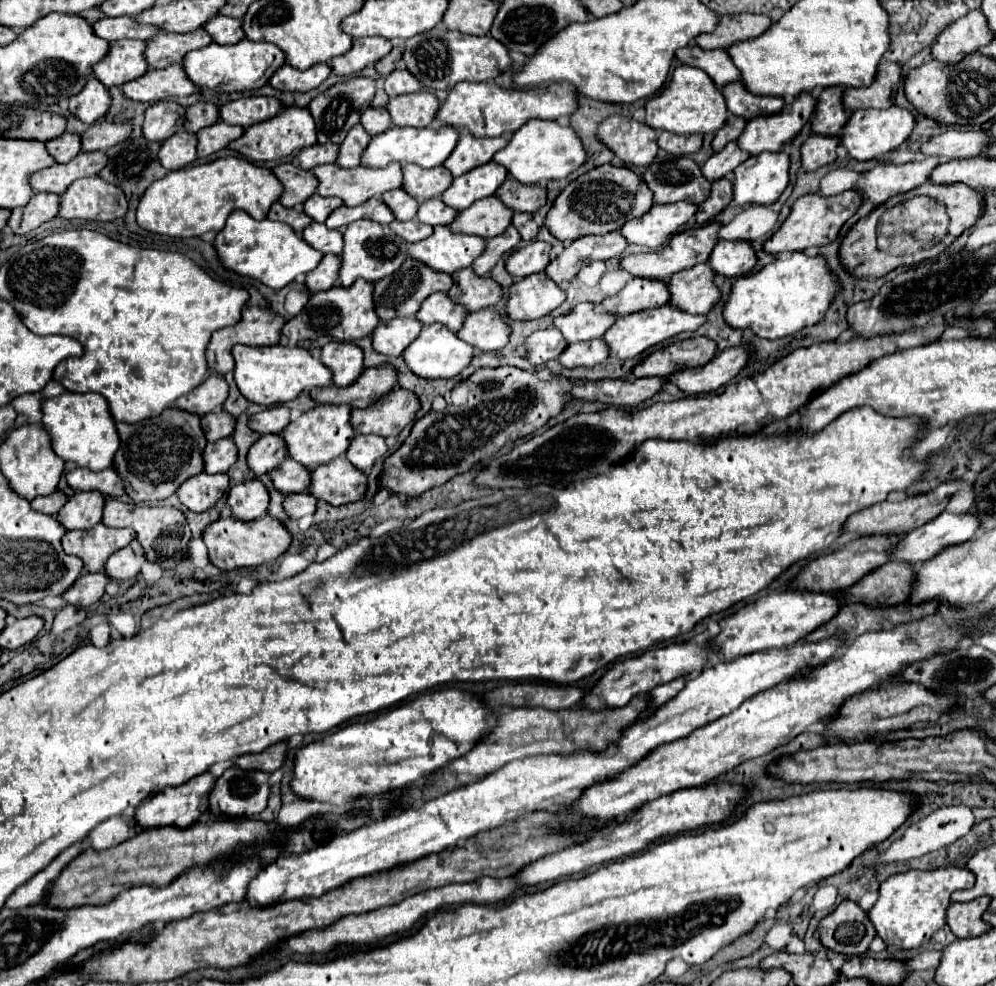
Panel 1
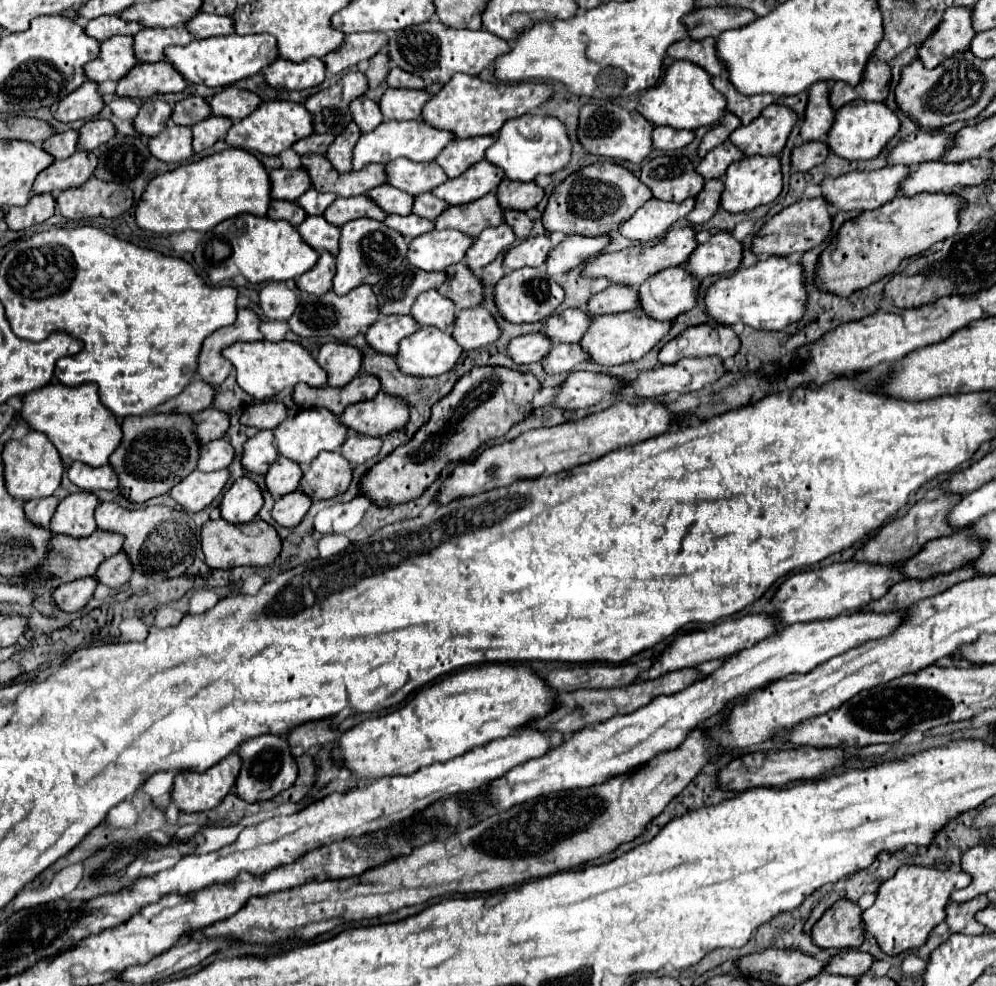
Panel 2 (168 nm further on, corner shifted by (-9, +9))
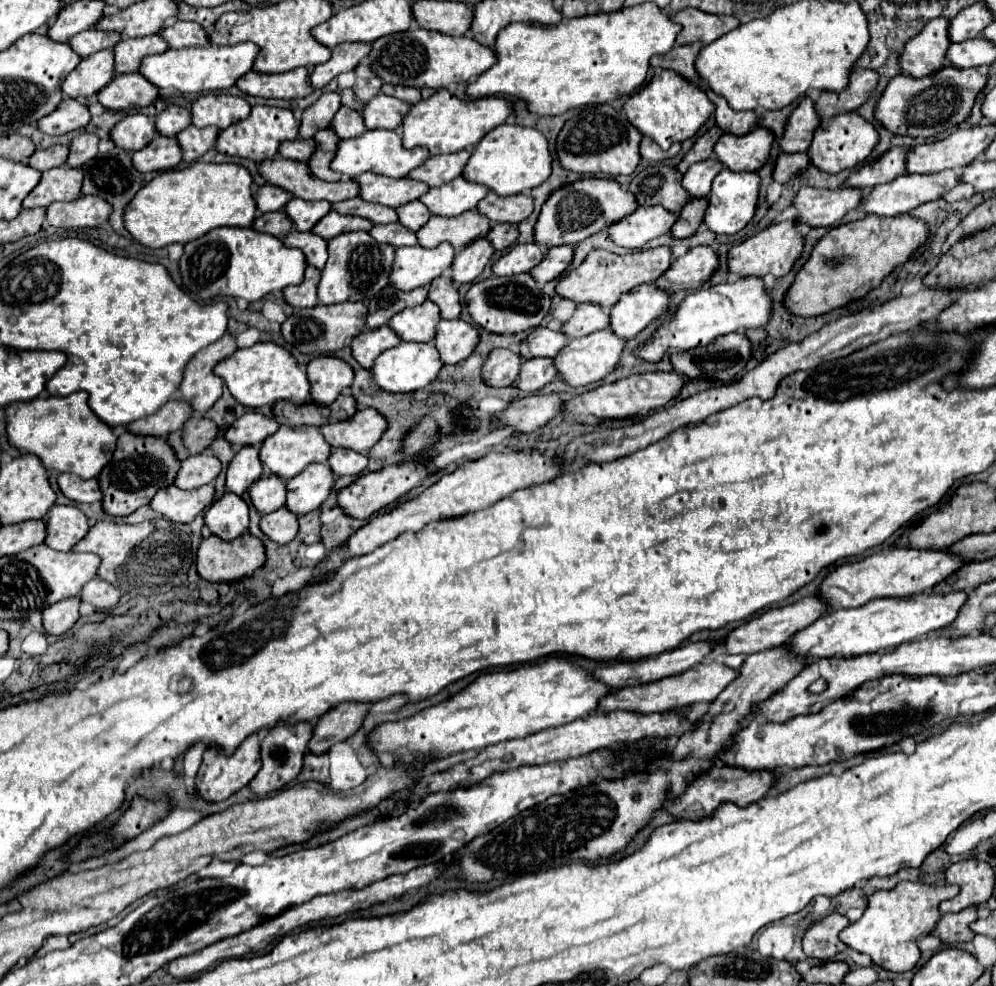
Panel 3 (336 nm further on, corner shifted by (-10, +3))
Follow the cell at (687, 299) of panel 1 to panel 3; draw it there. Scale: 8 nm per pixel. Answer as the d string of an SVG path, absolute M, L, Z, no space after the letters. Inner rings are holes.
M638 285L612 307L610 329L622 339L632 339L650 321L668 315L668 301L668 293L656 289L656 285Z

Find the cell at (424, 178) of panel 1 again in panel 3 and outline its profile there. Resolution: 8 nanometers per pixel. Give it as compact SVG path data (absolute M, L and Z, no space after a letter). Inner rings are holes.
M362 173L360 177L354 177L358 183L358 197L368 201L368 203L380 203L386 207L396 209L398 205L410 203L420 199L426 191L428 185L412 179L392 179L392 177L382 177L376 173Z

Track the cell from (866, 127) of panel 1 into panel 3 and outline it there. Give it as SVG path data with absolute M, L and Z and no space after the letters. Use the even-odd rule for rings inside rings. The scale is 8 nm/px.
M842 113L842 115L830 117L828 121L820 121L812 137L808 157L816 169L824 173L840 173L848 167L862 163L872 153L876 143L878 143L878 133L866 119L862 119L856 113Z

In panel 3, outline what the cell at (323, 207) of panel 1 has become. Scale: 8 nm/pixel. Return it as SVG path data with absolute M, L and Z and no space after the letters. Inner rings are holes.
M290 199L284 207L284 213L288 213L296 231L310 231L328 211L330 211L328 201Z

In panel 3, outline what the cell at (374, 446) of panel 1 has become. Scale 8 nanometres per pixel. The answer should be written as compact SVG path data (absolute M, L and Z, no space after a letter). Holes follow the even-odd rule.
M334 449L328 457L328 465L332 469L334 475L360 475L366 465L368 465L368 459L356 451L350 451L350 449Z

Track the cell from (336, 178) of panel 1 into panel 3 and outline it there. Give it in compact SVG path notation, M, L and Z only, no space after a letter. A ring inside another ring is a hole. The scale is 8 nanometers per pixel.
M274 157L272 161L262 161L258 165L258 173L270 183L280 189L286 189L298 199L316 201L326 199L328 203L338 203L344 199L352 199L358 193L358 187L352 179L328 183L312 177L306 163L288 161L284 157Z

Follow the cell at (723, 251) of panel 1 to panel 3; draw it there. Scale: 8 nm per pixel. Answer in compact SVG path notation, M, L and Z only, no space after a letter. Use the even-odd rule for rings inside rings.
M694 247L680 259L676 259L668 271L656 279L656 287L662 291L694 291L700 289L718 267L718 255L712 247Z

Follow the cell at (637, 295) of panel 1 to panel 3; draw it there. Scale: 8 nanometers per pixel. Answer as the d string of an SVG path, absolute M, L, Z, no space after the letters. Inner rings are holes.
M584 303L576 307L574 315L560 327L560 331L570 339L578 339L578 337L586 337L588 333L606 329L608 321L610 321L608 313L602 307Z

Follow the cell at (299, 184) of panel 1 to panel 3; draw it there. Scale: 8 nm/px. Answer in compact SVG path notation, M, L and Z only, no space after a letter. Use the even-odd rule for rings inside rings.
M262 185L258 187L258 191L254 193L254 201L256 201L256 209L260 213L268 213L268 211L280 211L288 199L292 199L292 195L280 187L274 185Z

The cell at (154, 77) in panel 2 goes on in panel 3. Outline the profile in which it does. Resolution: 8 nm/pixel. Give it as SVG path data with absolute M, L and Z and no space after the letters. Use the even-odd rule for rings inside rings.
M140 73L116 75L112 83L98 91L98 101L104 109L128 111L140 109L158 99L158 89L148 83Z

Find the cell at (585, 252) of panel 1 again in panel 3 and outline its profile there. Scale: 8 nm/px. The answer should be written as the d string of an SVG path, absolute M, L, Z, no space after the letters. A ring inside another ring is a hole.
M560 245L560 247L550 247L548 253L544 255L544 259L540 261L540 265L536 265L536 269L532 269L532 279L538 285L544 285L552 279L556 279L572 261L572 245Z

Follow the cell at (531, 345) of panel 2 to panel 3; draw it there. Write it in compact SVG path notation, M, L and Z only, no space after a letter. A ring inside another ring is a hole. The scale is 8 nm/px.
M494 349L482 365L482 381L490 387L510 387L522 365L522 357L510 349Z

